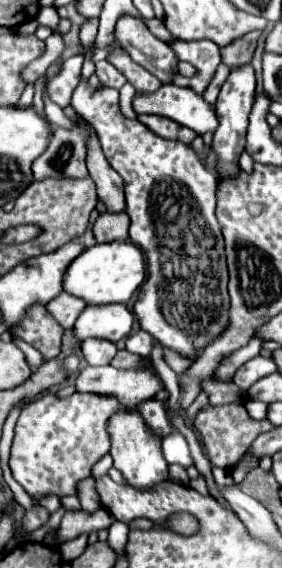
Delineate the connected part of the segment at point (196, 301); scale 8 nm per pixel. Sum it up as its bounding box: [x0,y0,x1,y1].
[71,79,229,357]

